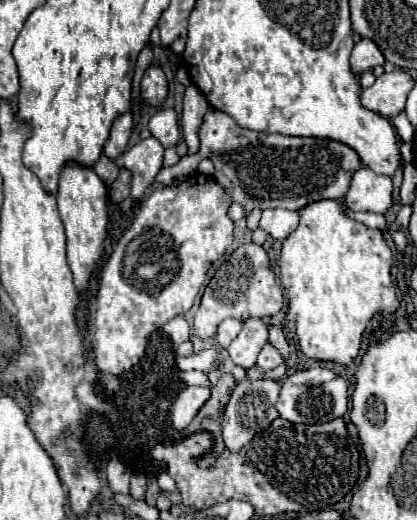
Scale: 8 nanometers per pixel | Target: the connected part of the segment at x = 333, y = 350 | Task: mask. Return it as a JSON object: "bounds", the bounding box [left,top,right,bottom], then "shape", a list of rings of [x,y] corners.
{"bounds":[280,201,398,365],"shape":[[[312,201],[310,205],[304,205],[302,209],[298,209],[300,221],[298,227],[294,231],[288,233],[288,237],[282,241],[282,249],[280,249],[280,273],[282,273],[282,287],[284,293],[288,297],[288,311],[284,315],[285,324],[289,321],[296,323],[296,333],[298,333],[298,341],[300,341],[300,349],[304,355],[312,357],[312,359],[320,359],[320,361],[336,361],[342,365],[350,365],[360,349],[360,341],[362,341],[362,333],[366,331],[370,319],[374,313],[392,313],[398,309],[398,301],[396,301],[396,291],[394,291],[394,283],[390,277],[390,265],[392,265],[392,249],[384,237],[384,233],[380,229],[370,229],[370,227],[338,227],[338,201]]]}

